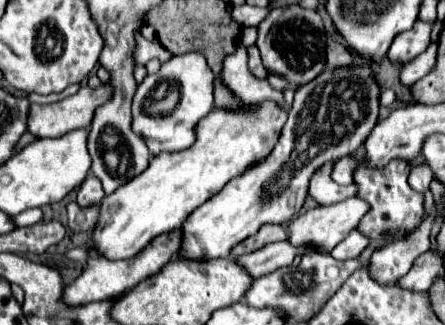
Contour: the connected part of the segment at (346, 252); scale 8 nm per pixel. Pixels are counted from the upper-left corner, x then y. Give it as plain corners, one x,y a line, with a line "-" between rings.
353,231
345,241
341,241
341,245
337,245
333,249
333,257
335,259
351,259
351,257
357,257
365,247
369,245
369,241
365,239
365,235
361,235
359,231

